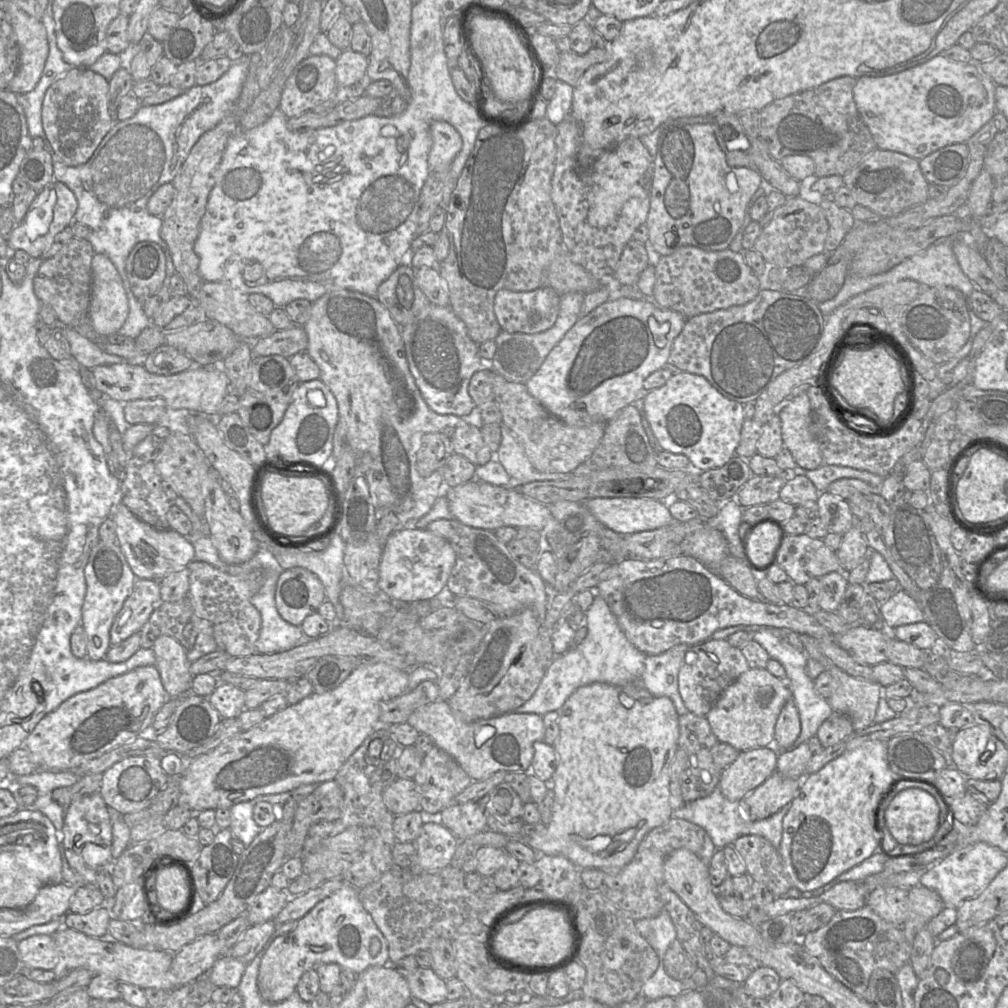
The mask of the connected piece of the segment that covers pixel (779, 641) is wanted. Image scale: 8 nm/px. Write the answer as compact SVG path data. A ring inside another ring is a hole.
M763 627L758 631L753 632L753 639L761 644L768 652L770 658L779 661L786 672L786 683L788 684L792 700L794 701L799 713L801 732L792 747L798 746L806 742L809 738L816 736L819 726L834 712L829 702L821 697L814 688L814 680L812 680L807 673L807 659L806 651L799 650L792 646L787 640L778 637L772 632L771 627Z

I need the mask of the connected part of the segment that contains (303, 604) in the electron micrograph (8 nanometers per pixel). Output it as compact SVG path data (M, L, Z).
M293 567L281 573L275 592L275 603L281 617L288 623L301 626L304 619L318 612L326 600L326 591L317 575Z

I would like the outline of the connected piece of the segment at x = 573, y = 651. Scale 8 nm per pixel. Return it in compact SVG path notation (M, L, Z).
M598 594L595 595L585 615L588 627L587 636L578 646L568 649L553 659L533 696L513 712L544 716L549 712L559 711L579 687L599 682L614 686L633 683L644 688L654 697L670 698L677 714L684 715L687 708L679 693L678 672L686 652L693 645L677 644L656 655L641 652L628 640L609 605Z

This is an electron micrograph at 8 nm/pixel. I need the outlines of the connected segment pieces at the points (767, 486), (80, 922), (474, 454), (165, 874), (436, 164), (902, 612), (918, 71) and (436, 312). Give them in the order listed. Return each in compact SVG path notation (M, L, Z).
M753 475L731 498L735 498L742 508L758 504L768 504L779 498L779 491L788 479L788 475Z
M98 907L85 914L66 913L64 927L71 928L93 938L108 937L109 921L114 918L111 912Z
M471 423L457 426L451 441L454 453L463 455L476 466L484 465L495 458L495 453L482 437L481 429Z
M167 867L155 876L157 905L170 914L179 913L185 908L189 898L189 888L185 872L177 867Z
M434 121L430 126L433 139L428 156L430 171L450 169L451 163L462 148L462 138L457 129L446 121Z
M901 588L884 604L880 604L880 612L887 629L924 621L924 613L916 600Z
M938 55L920 65L914 66L910 69L892 75L857 77L856 85L853 88L853 96L854 101L856 103L856 107L868 129L870 130L878 149L900 152L907 156L921 160L929 154L933 153L934 151L945 146L955 143L966 143L970 137L972 137L984 124L986 124L996 112L996 86L997 85L992 81L992 79L981 70L980 63L953 62L946 59L942 55Z
M429 304L411 322L401 327L401 336L410 372L428 406L438 414L460 417L470 414L476 404L469 394L469 383L473 374L484 367L484 360L479 354L479 345L471 339L465 323L451 307Z

